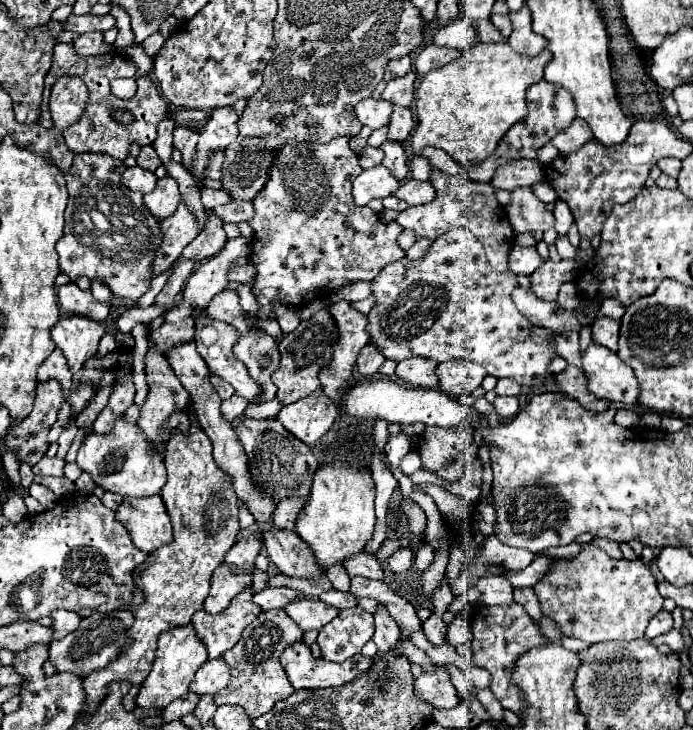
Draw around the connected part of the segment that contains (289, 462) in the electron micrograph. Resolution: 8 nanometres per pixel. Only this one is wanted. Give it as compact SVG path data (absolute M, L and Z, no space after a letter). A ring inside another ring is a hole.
M240 414L230 424L242 442L244 452L248 454L248 472L252 474L252 484L256 490L272 496L276 502L290 496L308 498L312 474L320 464L320 458L308 444L288 434L288 430L284 430L280 420L276 418L256 420L256 418L246 418L244 414Z

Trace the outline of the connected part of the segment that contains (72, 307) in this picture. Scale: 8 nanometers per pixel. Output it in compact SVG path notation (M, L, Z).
M68 282L58 288L58 302L68 314L80 314L94 320L104 320L110 312L110 304L96 302L90 292L80 290L74 282Z

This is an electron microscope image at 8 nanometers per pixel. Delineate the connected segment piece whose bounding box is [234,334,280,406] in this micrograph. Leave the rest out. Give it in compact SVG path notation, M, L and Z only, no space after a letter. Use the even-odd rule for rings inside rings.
M240 334L234 354L240 362L244 362L250 378L254 382L260 382L260 398L256 398L256 402L252 402L252 404L258 406L258 404L274 400L276 386L272 386L270 376L278 368L278 362L280 362L278 342L268 334L262 334L260 338Z

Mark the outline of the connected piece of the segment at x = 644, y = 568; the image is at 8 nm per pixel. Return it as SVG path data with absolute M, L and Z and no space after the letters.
M586 546L574 560L558 560L534 592L542 612L552 620L556 618L564 634L590 644L642 638L650 618L662 610L664 602L648 564L642 560L614 560L598 546Z

